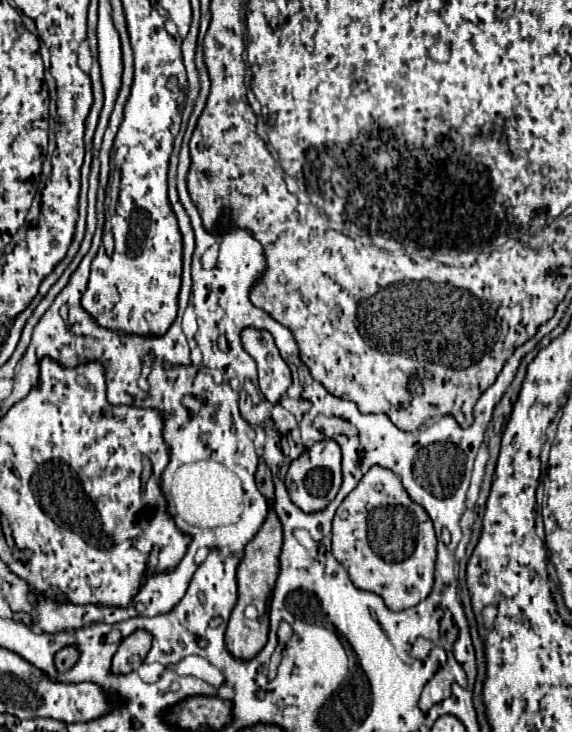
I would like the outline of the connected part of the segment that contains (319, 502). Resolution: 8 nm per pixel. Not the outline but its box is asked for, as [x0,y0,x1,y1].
[285,439,341,513]

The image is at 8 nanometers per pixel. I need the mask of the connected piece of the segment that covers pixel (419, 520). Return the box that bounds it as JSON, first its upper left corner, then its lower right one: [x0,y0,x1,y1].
[333,467,435,611]

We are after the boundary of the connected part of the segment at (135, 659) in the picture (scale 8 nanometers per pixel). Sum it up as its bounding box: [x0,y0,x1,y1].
[111,631,151,675]

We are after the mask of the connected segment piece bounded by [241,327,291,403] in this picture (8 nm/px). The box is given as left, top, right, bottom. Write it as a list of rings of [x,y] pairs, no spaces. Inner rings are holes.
[[[248,327],[241,331],[241,345],[243,349],[251,355],[255,351],[255,363],[257,364],[257,369],[259,369],[259,387],[261,387],[261,393],[265,395],[267,401],[275,403],[281,399],[281,395],[289,389],[291,385],[291,371],[289,367],[285,365],[285,361],[281,359],[279,351],[274,343],[272,335],[266,330],[258,330],[252,327]]]

